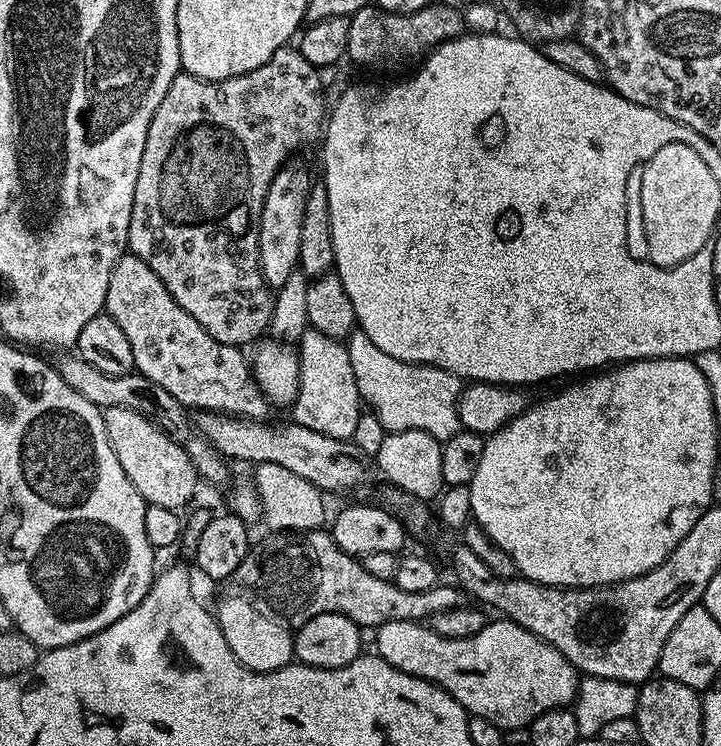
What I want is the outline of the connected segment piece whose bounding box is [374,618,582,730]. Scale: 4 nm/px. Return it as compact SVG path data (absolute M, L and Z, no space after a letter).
M496 618L496 621L485 623L482 630L478 630L478 634L474 634L465 640L444 640L434 631L427 623L411 620L410 622L386 622L381 628L375 629L376 648L375 655L380 656L386 662L390 662L390 666L394 666L399 672L405 672L411 676L417 676L423 680L429 680L431 684L437 684L442 691L450 693L452 697L459 702L464 711L469 716L477 716L478 718L487 718L489 722L494 722L494 726L511 730L511 728L527 729L534 722L534 718L538 718L538 714L542 714L546 710L554 710L555 708L566 708L577 699L578 693L581 691L582 680L576 671L576 667L570 662L566 662L566 658L562 658L562 654L558 654L558 650L554 650L554 646L550 646L546 642L542 642L542 638L538 638L534 634L530 634L530 630L526 630L522 626L518 626L514 621L507 618Z

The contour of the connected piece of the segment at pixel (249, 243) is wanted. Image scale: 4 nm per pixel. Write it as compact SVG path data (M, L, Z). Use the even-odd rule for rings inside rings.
M285 46L274 50L274 54L258 70L250 70L246 74L238 74L225 80L199 80L196 76L181 74L170 82L170 90L166 90L166 98L158 102L158 110L154 110L154 118L150 122L150 130L146 134L146 146L142 150L142 166L138 166L138 182L134 186L134 206L130 210L130 234L128 235L128 252L142 258L158 278L162 278L162 286L170 290L174 302L206 330L218 342L245 346L251 340L259 341L260 335L269 331L272 318L274 292L262 278L260 255L258 254L258 234L262 218L262 202L266 198L266 190L270 190L270 182L282 164L288 163L290 157L303 146L304 140L312 140L321 135L326 124L326 104L324 94L326 88L319 78L320 69L306 58L302 58L299 47Z

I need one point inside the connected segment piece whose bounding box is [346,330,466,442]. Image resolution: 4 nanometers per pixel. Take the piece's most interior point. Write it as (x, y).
(403, 396)

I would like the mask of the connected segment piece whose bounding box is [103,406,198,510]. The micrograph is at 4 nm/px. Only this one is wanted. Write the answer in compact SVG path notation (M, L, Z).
M114 406L103 409L103 413L114 458L118 458L122 470L126 470L126 478L130 478L134 490L142 494L145 505L166 506L177 510L183 509L183 504L191 505L198 477L186 450L171 440L162 429L154 426L154 422L142 418L142 414L134 414L134 410Z

